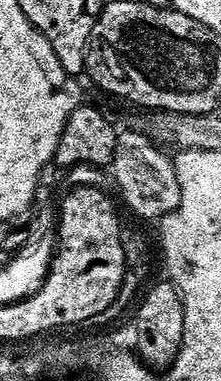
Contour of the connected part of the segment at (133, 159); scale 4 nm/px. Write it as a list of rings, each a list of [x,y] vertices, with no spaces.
[[[132,128],[118,129],[111,163],[113,178],[121,198],[141,218],[160,220],[179,204],[179,182],[175,176],[173,158],[143,132]]]

